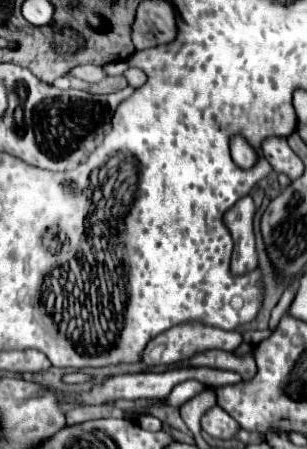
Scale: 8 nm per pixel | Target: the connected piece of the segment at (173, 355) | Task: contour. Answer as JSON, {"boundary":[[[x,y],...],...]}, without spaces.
{"boundary":[[[177,325],[155,337],[143,353],[143,363],[149,367],[155,365],[173,365],[185,359],[195,357],[207,349],[235,351],[243,343],[239,331],[223,331],[203,325]]]}

